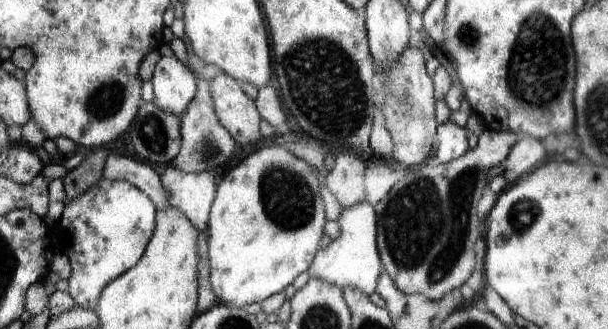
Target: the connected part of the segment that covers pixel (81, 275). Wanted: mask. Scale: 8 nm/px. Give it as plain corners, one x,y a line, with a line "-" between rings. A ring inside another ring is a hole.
103,177
80,196
64,203
58,225
62,240
60,252
68,257
70,263
68,294
77,306
96,311
103,288
137,265
154,234
156,210
154,201
134,185
125,180
108,180

